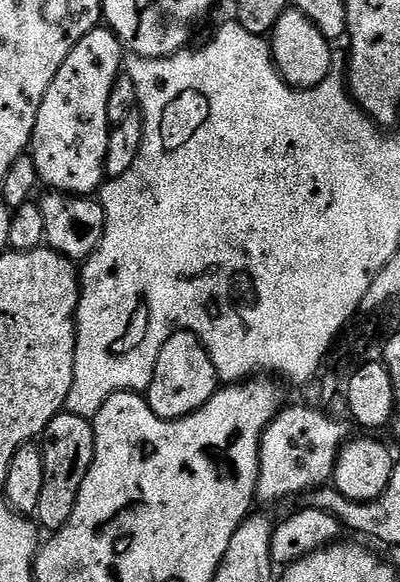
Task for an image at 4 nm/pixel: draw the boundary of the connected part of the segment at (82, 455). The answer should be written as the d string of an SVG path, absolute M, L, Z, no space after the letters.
M82 412L59 413L43 432L41 448L45 463L45 484L41 487L41 500L37 503L34 516L38 524L44 530L47 528L48 534L52 534L69 523L69 515L73 515L73 507L77 507L81 483L85 483L85 475L89 475L89 467L95 458L95 426Z

